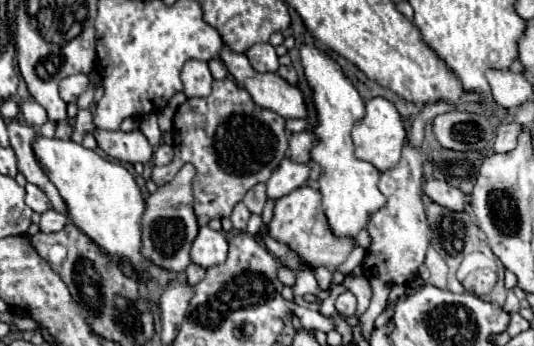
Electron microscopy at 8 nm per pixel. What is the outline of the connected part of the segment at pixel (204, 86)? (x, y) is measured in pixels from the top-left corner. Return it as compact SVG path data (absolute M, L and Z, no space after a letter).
M190 59L182 67L182 83L186 97L206 97L212 89L212 73L206 61Z

